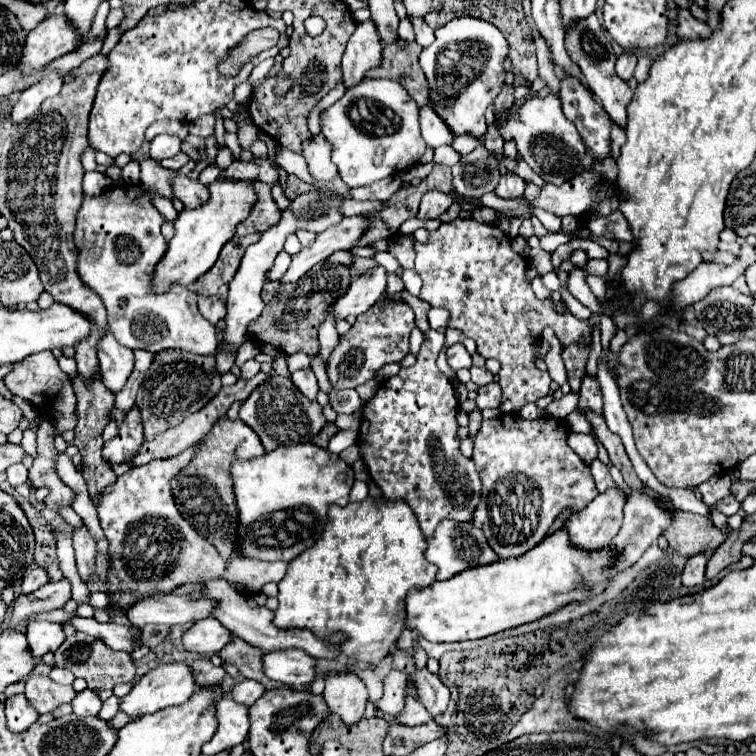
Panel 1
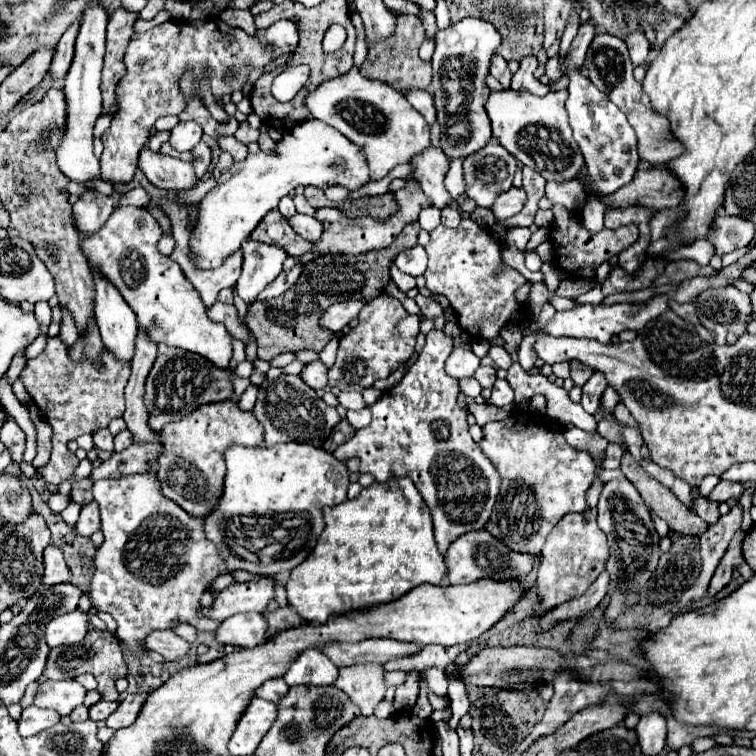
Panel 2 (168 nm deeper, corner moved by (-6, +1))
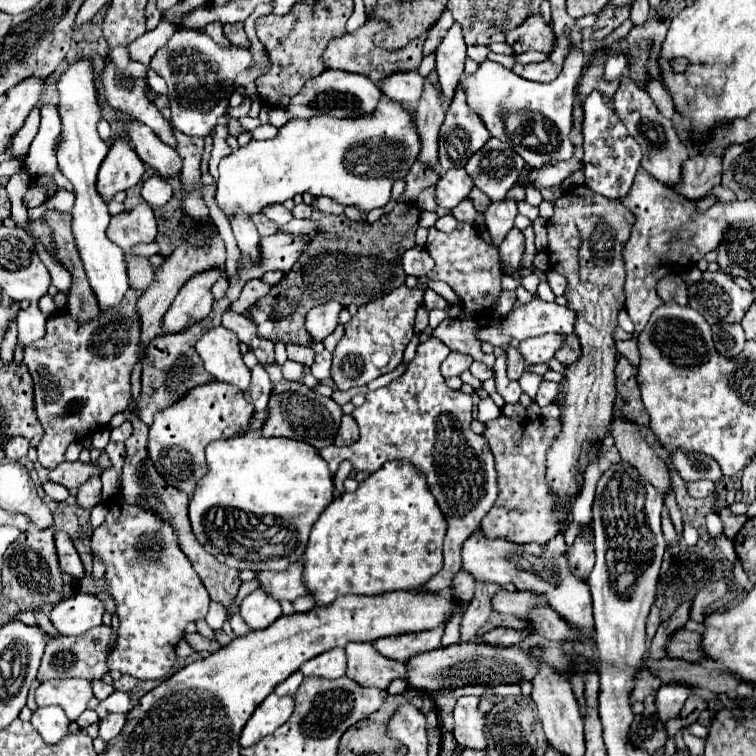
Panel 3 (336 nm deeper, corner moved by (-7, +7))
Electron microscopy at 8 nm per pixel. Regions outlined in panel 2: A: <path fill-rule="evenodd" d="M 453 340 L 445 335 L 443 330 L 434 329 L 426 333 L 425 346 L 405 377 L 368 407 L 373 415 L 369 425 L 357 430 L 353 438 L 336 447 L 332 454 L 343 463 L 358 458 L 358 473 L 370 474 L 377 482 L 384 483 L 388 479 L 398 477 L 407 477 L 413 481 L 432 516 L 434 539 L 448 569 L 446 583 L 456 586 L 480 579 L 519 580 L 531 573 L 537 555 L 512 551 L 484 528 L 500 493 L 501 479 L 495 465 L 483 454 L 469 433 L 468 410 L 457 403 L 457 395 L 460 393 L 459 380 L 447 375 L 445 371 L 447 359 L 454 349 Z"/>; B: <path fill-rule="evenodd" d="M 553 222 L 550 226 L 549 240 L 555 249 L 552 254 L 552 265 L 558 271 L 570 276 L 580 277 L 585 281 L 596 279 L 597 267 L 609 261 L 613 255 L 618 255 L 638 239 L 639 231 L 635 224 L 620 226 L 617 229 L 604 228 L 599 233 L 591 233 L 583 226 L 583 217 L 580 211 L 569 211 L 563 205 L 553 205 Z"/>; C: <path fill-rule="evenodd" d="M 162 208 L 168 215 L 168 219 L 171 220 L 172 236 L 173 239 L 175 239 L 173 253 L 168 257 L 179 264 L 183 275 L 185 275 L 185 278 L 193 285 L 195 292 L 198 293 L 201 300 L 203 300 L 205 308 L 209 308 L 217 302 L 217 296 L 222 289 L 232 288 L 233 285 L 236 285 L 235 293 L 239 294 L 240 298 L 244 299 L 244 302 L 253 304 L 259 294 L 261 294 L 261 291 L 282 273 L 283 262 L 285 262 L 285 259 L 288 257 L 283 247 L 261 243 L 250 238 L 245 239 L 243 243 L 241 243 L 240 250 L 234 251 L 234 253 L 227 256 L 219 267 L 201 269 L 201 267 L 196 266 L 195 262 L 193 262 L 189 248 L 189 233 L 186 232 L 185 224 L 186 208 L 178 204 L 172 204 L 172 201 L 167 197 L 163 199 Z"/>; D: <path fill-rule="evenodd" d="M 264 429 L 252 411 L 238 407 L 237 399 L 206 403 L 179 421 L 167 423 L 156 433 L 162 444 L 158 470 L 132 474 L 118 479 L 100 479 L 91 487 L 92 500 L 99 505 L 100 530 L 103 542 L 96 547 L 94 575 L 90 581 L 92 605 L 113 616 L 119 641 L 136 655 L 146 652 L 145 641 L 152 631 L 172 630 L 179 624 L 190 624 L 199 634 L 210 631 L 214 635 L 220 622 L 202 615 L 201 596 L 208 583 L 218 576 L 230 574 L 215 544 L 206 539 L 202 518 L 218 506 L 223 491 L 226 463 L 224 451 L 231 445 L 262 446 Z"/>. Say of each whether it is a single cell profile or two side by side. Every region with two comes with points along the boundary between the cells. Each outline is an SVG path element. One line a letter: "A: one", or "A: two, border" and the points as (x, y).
A: two, border (483, 529), (468, 530), (461, 534), (447, 548), (445, 558)
B: one
C: two, border (240, 250), (242, 256), (241, 270), (236, 284)
D: two, border (156, 472), (160, 490), (189, 515), (201, 518)

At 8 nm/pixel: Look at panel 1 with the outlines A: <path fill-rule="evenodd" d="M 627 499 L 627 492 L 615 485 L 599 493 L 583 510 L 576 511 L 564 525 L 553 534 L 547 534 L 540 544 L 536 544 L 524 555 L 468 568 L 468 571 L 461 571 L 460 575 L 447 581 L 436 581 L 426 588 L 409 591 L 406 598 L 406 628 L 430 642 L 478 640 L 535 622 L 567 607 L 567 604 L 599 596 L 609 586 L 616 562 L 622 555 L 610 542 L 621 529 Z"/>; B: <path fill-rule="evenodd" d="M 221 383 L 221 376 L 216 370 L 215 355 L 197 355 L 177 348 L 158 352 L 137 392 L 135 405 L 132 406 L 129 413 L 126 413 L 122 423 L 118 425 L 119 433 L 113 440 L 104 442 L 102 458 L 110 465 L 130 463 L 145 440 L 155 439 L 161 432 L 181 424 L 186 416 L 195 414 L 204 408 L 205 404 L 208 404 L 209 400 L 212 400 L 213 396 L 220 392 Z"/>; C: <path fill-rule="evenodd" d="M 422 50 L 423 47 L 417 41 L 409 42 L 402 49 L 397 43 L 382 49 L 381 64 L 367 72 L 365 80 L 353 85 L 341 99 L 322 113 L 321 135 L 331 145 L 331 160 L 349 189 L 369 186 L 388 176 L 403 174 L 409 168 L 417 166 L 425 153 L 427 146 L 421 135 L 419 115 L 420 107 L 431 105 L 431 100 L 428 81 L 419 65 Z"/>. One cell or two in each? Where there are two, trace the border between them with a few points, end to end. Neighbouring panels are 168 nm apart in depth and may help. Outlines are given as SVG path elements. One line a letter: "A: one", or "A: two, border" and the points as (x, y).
A: two, border (564, 524), (569, 539), (579, 547), (595, 550), (609, 545)
B: two, border (135, 404), (140, 412), (143, 437), (145, 439)
C: two, border (366, 79), (393, 79), (419, 107)

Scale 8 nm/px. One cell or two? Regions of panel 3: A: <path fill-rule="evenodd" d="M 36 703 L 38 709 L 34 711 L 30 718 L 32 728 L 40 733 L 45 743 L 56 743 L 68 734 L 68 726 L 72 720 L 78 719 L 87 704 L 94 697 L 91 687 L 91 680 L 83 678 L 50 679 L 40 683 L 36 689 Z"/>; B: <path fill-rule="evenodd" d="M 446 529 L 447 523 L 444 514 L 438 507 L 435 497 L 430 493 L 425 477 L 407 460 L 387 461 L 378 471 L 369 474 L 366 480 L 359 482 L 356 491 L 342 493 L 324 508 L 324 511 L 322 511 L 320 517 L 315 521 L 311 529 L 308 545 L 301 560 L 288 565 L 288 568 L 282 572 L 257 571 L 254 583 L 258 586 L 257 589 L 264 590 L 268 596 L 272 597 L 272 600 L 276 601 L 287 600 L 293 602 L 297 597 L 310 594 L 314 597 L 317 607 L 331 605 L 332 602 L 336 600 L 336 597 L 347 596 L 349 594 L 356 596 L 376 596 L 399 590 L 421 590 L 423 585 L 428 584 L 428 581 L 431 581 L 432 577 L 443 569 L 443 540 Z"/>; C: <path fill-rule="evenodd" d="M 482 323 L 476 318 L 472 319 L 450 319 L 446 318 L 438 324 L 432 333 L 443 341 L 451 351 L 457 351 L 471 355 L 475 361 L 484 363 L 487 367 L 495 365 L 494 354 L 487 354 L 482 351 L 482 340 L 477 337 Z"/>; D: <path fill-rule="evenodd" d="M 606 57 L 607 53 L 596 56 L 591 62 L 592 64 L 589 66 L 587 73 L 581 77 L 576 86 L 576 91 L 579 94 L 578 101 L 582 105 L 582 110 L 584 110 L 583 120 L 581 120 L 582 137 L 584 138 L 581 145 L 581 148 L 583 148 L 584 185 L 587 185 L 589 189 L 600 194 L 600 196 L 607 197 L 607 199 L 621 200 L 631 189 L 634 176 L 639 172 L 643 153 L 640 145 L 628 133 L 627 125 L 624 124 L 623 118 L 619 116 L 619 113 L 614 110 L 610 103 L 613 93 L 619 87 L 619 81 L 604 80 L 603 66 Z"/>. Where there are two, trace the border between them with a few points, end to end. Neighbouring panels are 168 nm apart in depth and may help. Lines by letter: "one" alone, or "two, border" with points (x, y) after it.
A: two, border (38, 706), (57, 705), (71, 720)
B: two, border (302, 559), (300, 582), (307, 593)
C: one
D: two, border (582, 103), (584, 98), (593, 89), (599, 91), (609, 103)

